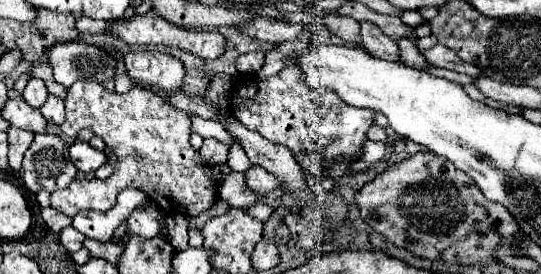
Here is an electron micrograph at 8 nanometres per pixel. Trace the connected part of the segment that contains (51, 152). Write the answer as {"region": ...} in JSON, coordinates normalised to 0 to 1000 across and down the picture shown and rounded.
{"region":[[[67,489],[44,562],[41,657],[52,693],[115,693],[140,650],[122,526],[104,489]]]}

